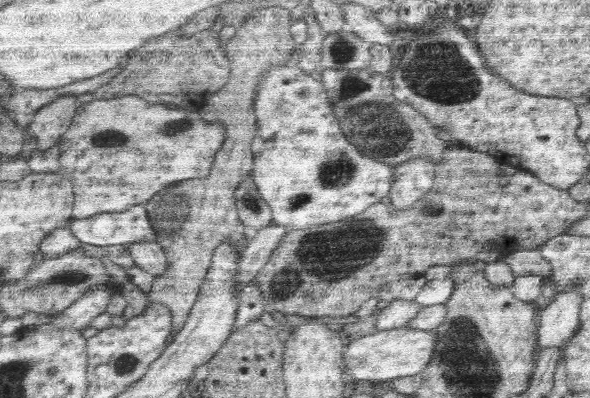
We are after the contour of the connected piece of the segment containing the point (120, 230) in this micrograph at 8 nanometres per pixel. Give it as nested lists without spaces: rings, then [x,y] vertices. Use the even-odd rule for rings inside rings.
[[[133,205],[119,213],[101,213],[83,220],[73,218],[69,226],[79,242],[95,246],[157,242],[143,205]]]

